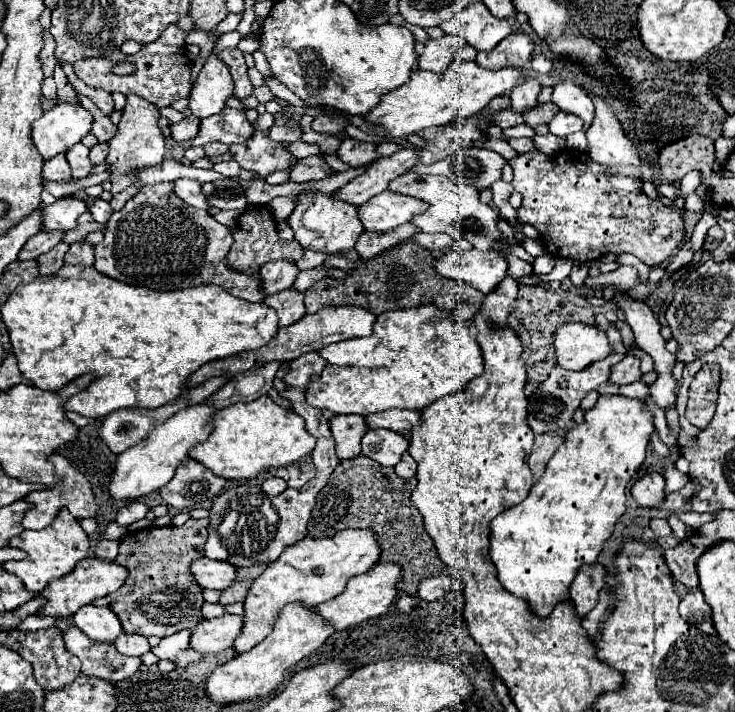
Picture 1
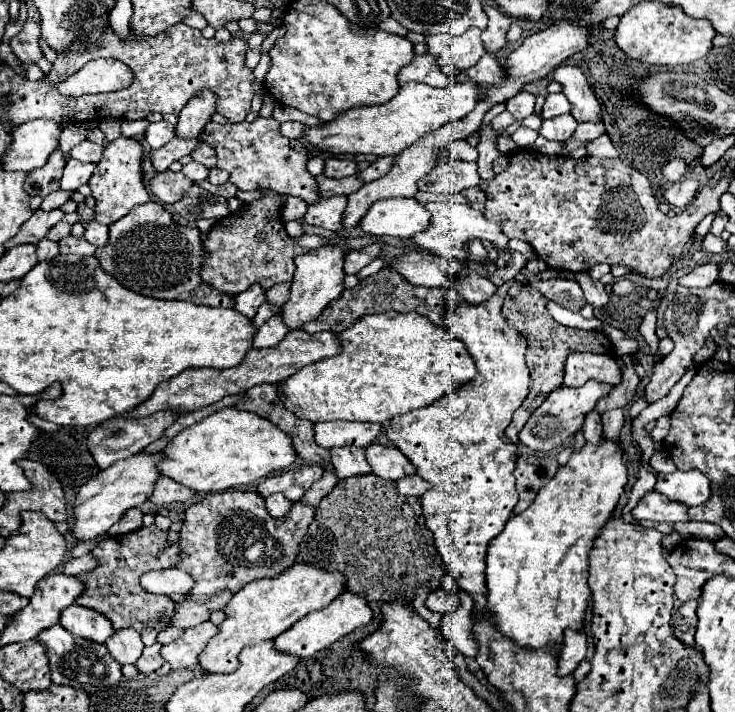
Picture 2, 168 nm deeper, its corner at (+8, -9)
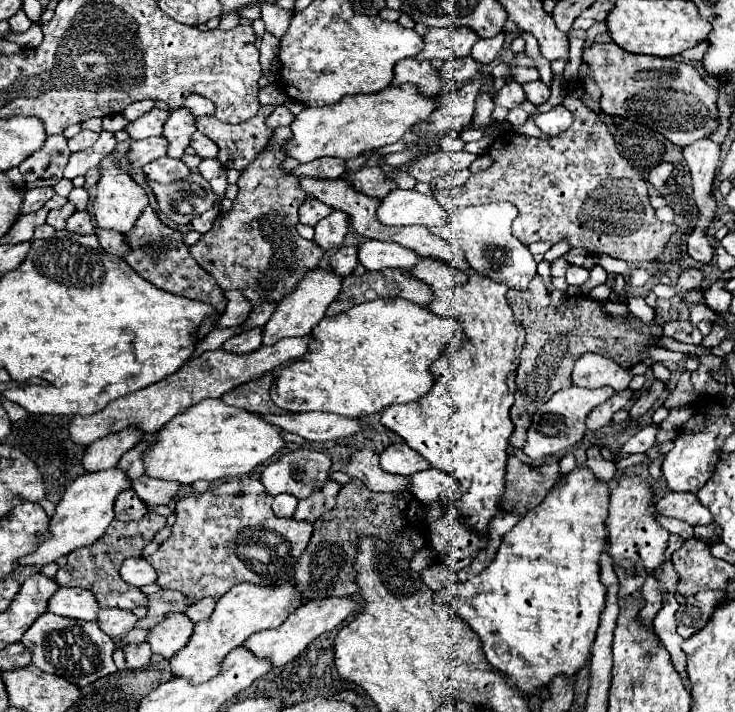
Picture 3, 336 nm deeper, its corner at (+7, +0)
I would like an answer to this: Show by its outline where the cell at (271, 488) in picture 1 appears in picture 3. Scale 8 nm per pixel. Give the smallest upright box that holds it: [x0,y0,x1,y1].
[273,495,297,517]

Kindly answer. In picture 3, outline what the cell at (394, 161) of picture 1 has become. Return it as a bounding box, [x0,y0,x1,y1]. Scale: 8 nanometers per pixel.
[299,199,333,227]

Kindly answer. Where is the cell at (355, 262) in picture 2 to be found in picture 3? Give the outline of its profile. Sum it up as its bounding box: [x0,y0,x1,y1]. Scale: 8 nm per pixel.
[329,247,359,277]

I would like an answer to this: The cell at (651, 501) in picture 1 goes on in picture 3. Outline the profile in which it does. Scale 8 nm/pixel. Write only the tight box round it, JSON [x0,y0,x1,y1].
[655,493,713,527]

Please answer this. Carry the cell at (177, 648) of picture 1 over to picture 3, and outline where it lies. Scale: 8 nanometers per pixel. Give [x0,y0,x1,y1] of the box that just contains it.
[123,643,151,669]

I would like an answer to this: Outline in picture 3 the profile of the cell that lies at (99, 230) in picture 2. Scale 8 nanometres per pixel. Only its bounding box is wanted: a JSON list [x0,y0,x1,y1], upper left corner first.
[95,229,127,257]

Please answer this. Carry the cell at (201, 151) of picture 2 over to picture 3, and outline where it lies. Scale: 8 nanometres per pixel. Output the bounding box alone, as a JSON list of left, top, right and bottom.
[191,131,217,159]

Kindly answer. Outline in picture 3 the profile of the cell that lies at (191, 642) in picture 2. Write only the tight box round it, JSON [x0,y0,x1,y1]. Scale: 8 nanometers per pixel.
[147,613,193,659]

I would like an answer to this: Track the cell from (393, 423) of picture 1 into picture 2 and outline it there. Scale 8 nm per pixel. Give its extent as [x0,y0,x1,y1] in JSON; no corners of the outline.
[314,422,384,448]

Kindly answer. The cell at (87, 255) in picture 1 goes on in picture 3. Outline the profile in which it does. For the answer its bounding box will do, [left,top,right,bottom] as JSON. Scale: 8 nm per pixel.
[67,211,95,233]

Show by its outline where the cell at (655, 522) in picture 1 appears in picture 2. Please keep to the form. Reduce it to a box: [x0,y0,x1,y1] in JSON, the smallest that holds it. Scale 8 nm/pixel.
[622,463,656,524]

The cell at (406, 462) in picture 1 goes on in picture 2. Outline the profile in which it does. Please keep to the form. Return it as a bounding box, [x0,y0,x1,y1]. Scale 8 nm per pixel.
[396,476,430,498]

